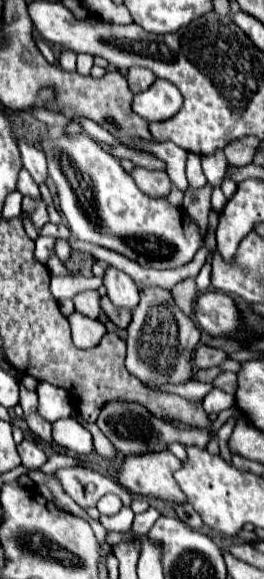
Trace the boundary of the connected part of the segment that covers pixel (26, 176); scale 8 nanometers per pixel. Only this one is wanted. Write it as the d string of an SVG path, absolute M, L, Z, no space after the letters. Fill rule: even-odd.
M22 167L20 169L20 175L18 175L18 191L22 193L22 195L30 195L30 197L38 197L40 195L40 191L38 191L38 185L34 183L34 179L30 177L30 173L26 173L26 169Z

